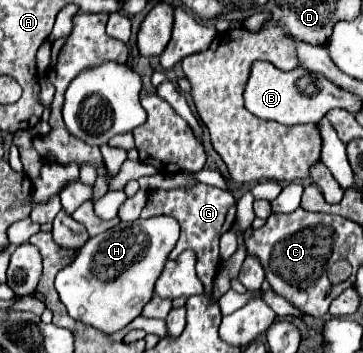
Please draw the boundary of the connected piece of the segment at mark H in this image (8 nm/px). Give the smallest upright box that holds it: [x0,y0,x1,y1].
[56,215,179,335]

